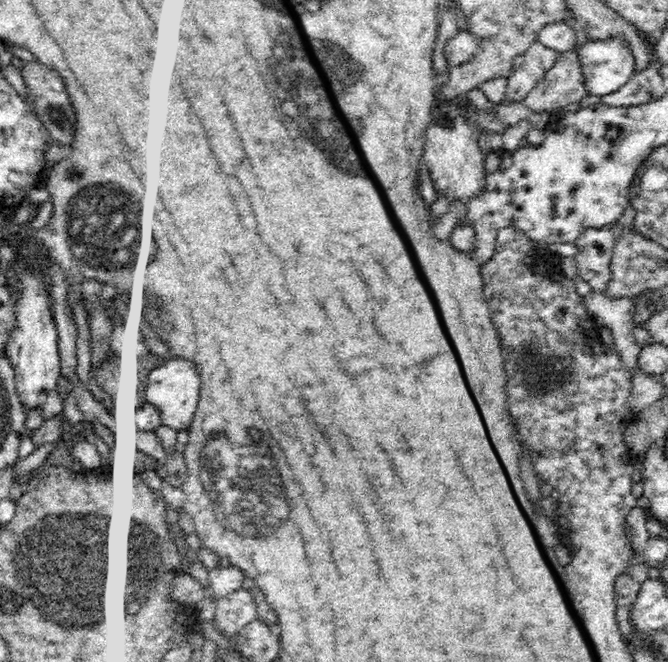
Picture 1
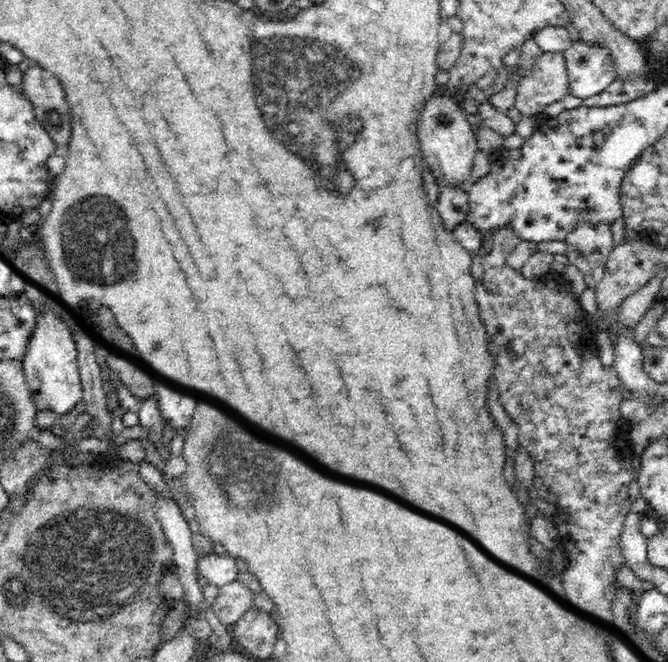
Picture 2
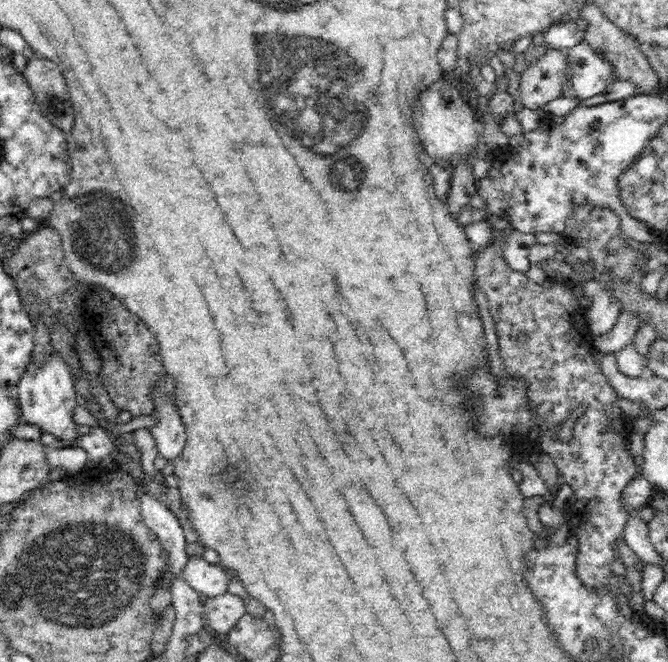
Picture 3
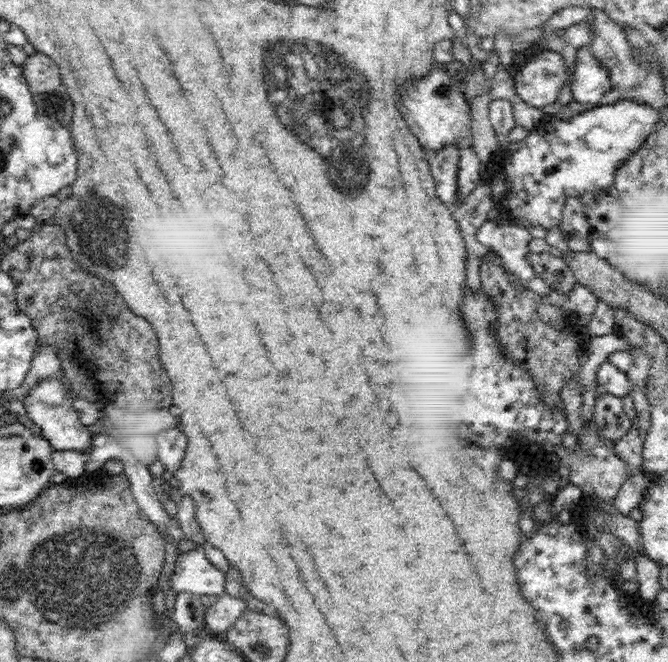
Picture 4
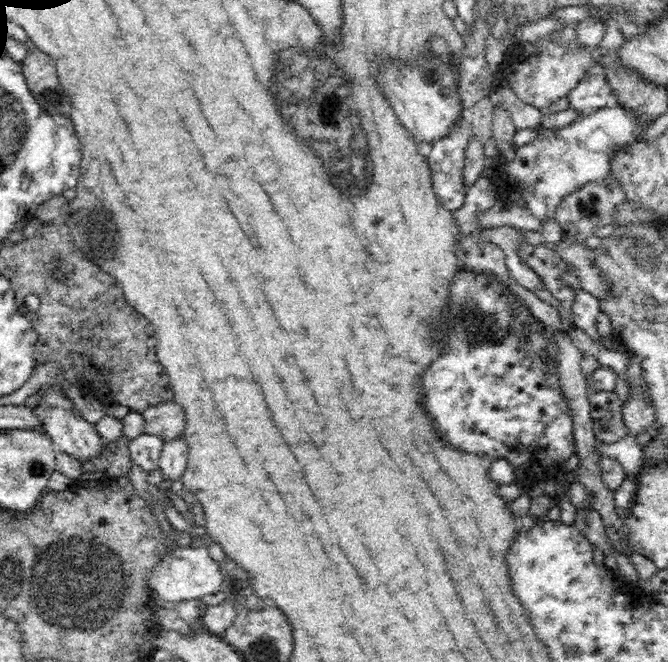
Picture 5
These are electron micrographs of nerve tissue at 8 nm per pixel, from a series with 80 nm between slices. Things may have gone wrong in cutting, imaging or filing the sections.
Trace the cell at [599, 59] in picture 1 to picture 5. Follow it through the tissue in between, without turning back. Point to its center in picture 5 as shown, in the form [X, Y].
[593, 96]

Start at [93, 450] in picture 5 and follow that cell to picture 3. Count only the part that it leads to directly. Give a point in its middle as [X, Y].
[48, 398]

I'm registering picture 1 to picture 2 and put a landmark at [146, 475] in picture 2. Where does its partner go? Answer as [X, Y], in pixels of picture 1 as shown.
[149, 486]

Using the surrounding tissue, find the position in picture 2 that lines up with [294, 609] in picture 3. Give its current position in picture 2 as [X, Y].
[300, 599]

